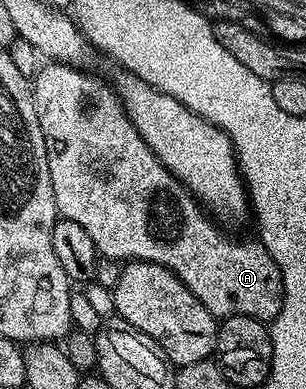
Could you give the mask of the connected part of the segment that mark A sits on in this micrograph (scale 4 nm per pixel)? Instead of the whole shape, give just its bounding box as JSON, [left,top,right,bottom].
[33,62,283,323]

